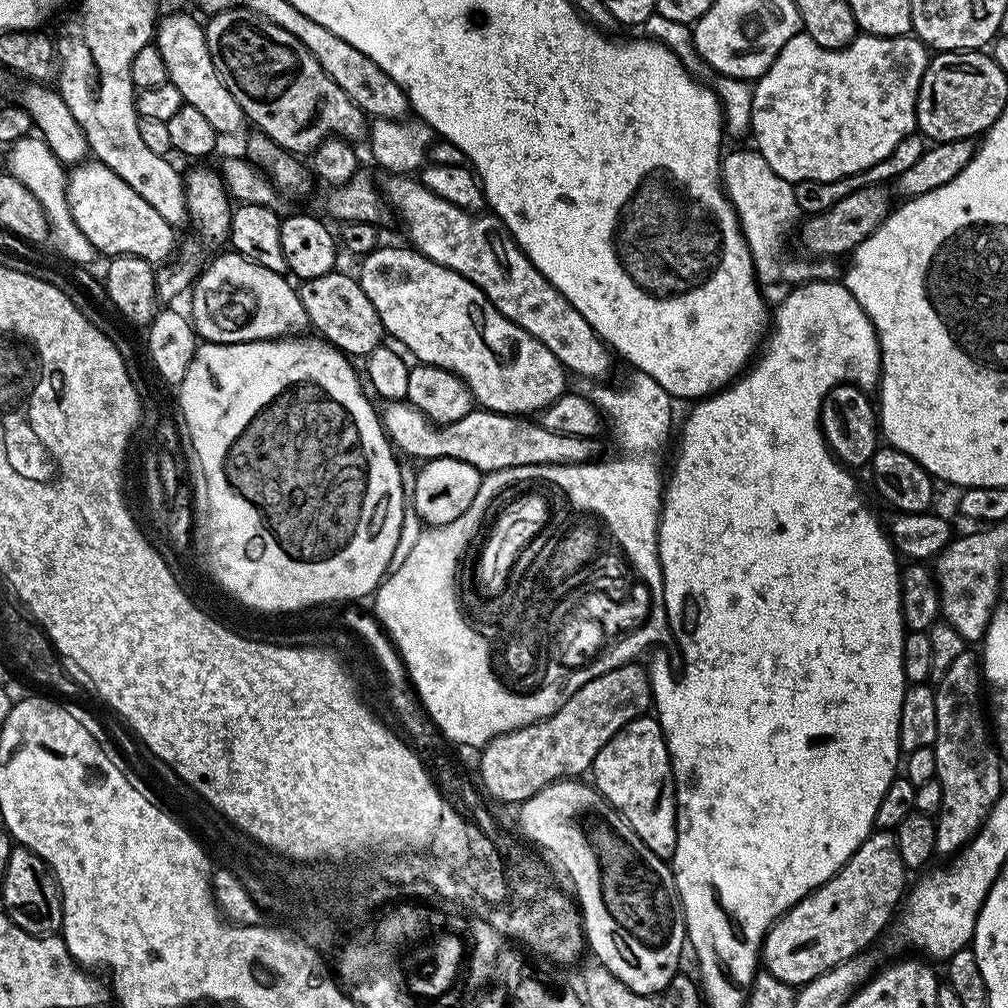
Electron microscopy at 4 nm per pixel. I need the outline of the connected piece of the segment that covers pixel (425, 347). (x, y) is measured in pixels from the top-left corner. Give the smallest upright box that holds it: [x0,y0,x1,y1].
[358,246,566,418]

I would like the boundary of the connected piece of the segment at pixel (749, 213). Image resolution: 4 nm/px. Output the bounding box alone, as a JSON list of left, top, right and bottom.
[722,150,801,265]

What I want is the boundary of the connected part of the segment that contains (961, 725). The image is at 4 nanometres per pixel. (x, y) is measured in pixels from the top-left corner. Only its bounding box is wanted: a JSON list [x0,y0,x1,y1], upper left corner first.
[930,650,1002,858]

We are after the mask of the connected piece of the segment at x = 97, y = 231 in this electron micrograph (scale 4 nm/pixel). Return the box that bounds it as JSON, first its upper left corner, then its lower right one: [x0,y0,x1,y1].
[67,158,177,266]

